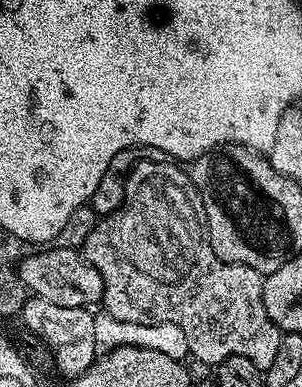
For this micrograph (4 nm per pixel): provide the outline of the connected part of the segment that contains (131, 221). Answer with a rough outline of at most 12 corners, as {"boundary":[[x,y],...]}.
{"boundary":[[142,160],[80,253],[120,322],[272,366],[263,273],[225,264],[177,163]]}

